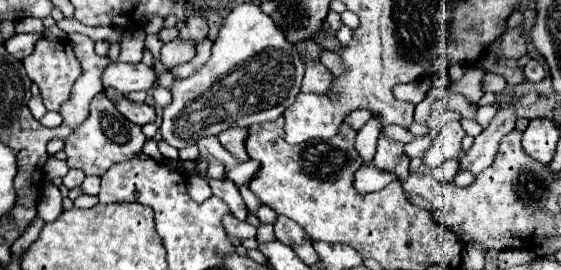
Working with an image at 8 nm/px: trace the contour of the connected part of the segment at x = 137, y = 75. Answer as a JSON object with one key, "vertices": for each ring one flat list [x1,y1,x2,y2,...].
{"vertices":[[112,43,109,51,111,63,103,74,103,86,117,88,121,94,133,91,148,91,155,86,155,72,147,68,143,62,139,64,121,64,117,61,118,51,114,47,120,47,118,43]]}

